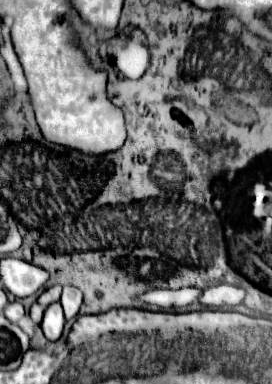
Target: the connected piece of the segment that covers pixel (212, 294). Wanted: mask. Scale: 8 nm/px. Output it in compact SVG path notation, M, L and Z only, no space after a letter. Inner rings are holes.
M212 284L206 290L202 290L198 302L204 306L216 306L216 308L236 306L244 300L244 294L246 292L242 288L232 284Z

